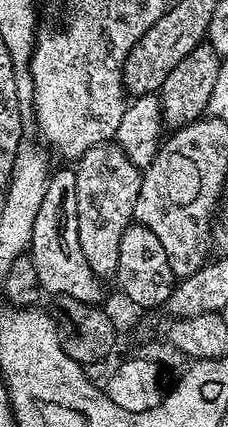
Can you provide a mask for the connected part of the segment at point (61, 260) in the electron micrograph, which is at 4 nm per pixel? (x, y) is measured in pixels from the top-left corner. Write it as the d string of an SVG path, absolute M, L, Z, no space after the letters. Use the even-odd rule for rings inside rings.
M54 169L49 176L47 196L39 204L39 216L35 216L33 235L29 250L39 276L42 291L49 296L71 296L80 302L100 303L102 283L95 277L92 268L83 256L77 239L77 209L75 208L76 169Z

